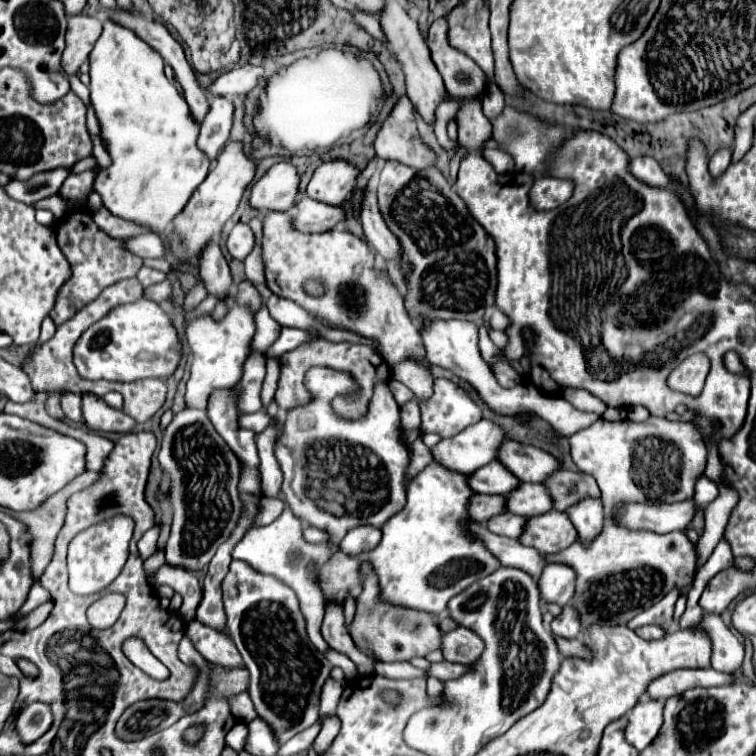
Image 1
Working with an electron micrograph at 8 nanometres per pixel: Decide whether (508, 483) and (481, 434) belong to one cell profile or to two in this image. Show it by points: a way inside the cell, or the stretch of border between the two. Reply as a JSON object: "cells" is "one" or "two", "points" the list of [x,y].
{"cells":"two","points":[[469,474],[474,473],[475,470],[481,469],[484,465],[489,465],[492,461],[498,460]]}

